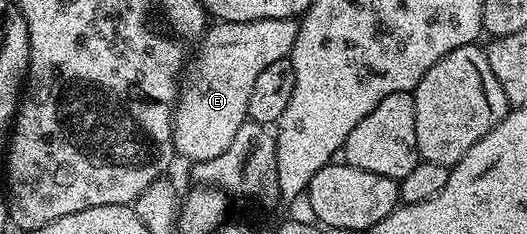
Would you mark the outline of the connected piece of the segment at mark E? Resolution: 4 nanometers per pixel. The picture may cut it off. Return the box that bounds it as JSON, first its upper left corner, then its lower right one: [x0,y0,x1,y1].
[172,17,299,163]

